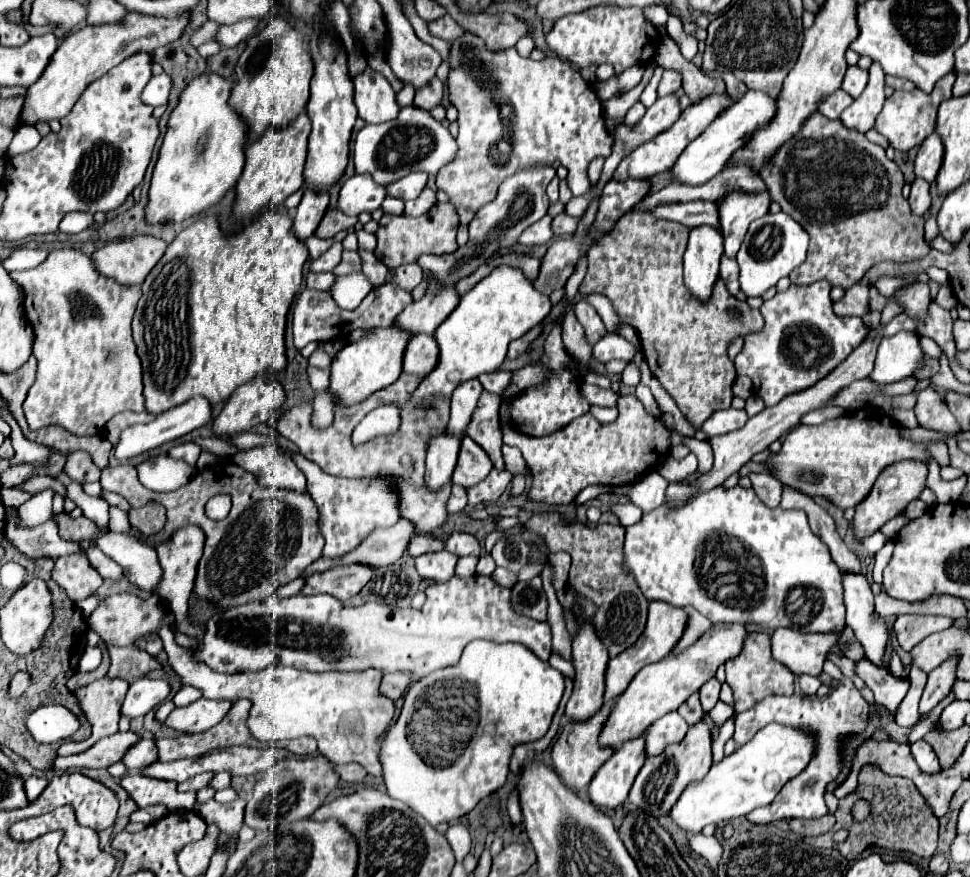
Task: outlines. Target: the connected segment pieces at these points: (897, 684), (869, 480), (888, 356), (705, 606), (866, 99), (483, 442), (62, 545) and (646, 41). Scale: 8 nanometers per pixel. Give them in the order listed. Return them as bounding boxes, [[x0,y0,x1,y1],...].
[[855,659,909,715],[767,407,949,511],[869,331,925,385],[623,487,845,633],[839,63,885,133],[465,391,503,471],[5,495,83,559],[547,5,659,75]]

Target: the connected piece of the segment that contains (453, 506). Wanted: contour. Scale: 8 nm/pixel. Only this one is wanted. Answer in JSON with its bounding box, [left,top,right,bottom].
[447,485,467,513]

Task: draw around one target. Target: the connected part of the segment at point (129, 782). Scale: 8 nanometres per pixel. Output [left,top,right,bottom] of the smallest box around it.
[121,773,195,811]

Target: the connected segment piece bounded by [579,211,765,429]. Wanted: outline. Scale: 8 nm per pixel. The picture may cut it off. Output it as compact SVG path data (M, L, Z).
M625 213L615 229L607 235L603 235L599 241L595 241L587 253L587 275L583 279L583 285L579 287L581 295L589 293L601 293L605 295L613 305L623 323L637 329L641 339L641 353L653 373L653 377L661 383L661 387L673 397L681 413L689 419L689 423L699 429L699 423L711 415L711 411L727 409L731 407L733 399L733 381L735 381L735 369L733 361L727 357L727 345L739 337L749 335L755 331L761 331L765 321L757 309L751 309L745 301L735 299L727 293L727 287L723 279L717 279L711 299L707 303L699 303L689 289L683 283L683 253L685 253L685 237L689 235L689 229L681 223L657 219L653 215Z

